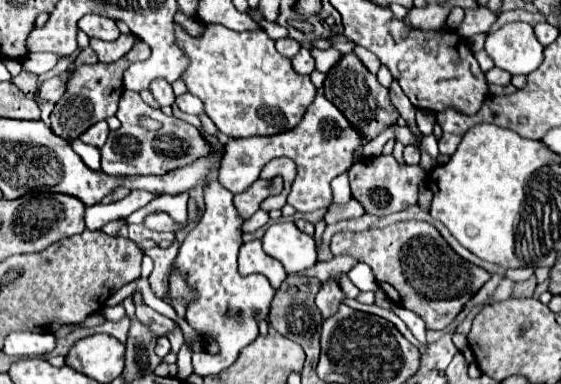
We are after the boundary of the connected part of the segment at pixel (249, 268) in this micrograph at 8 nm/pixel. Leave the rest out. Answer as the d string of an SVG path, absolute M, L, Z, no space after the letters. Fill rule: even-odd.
M249 241L243 243L239 249L239 273L241 275L253 275L253 273L261 273L269 279L269 283L279 289L279 285L285 281L287 273L283 269L283 265L269 257L263 249L261 249L261 241Z

